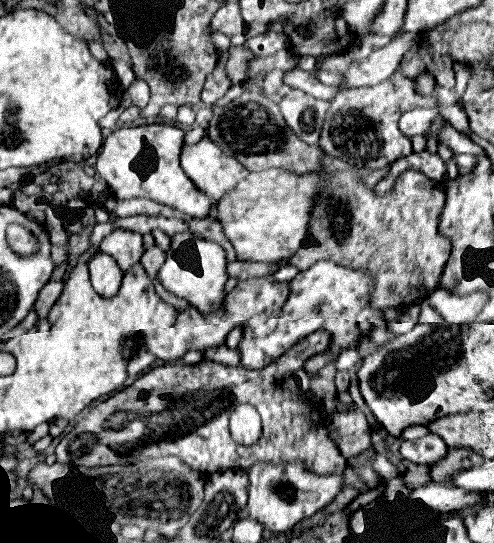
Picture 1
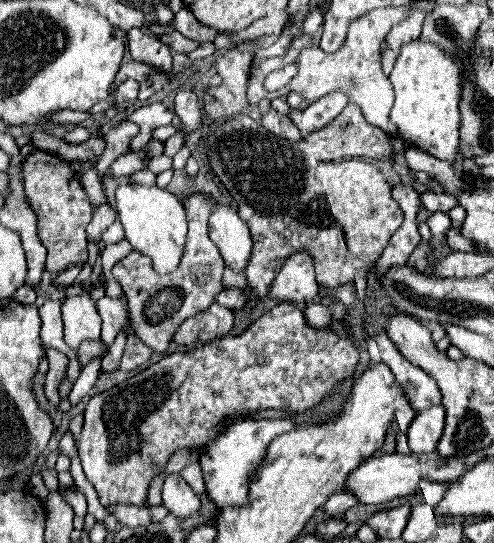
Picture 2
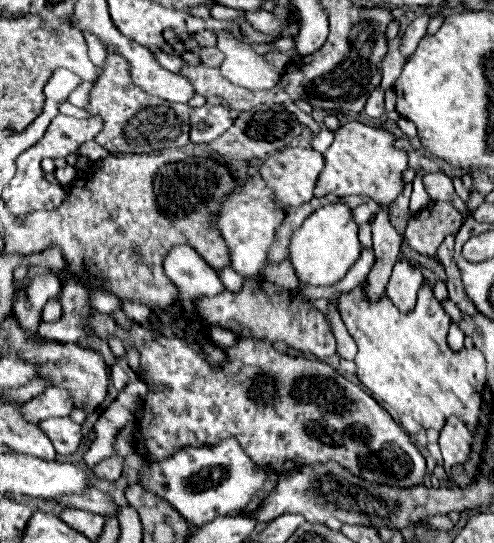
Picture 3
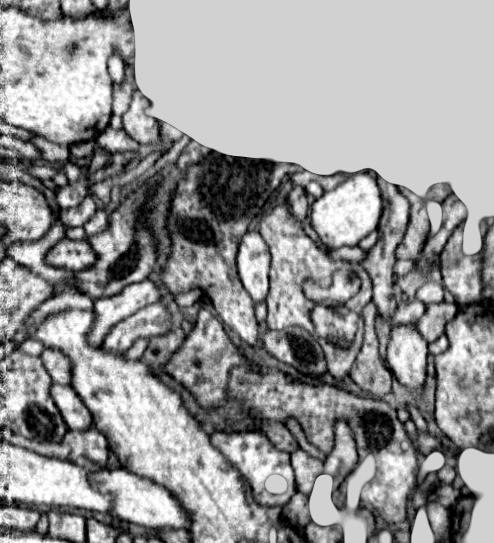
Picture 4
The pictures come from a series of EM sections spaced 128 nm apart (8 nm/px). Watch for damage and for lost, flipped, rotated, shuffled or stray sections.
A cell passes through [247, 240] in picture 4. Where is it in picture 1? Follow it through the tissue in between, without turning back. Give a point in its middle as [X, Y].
[207, 168]

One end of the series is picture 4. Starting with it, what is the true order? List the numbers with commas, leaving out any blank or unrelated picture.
4, 2, 3, 1

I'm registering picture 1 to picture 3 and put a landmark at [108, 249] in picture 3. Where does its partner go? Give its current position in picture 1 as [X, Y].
[393, 265]

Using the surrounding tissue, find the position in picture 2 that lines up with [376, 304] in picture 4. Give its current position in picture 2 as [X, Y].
[111, 295]

